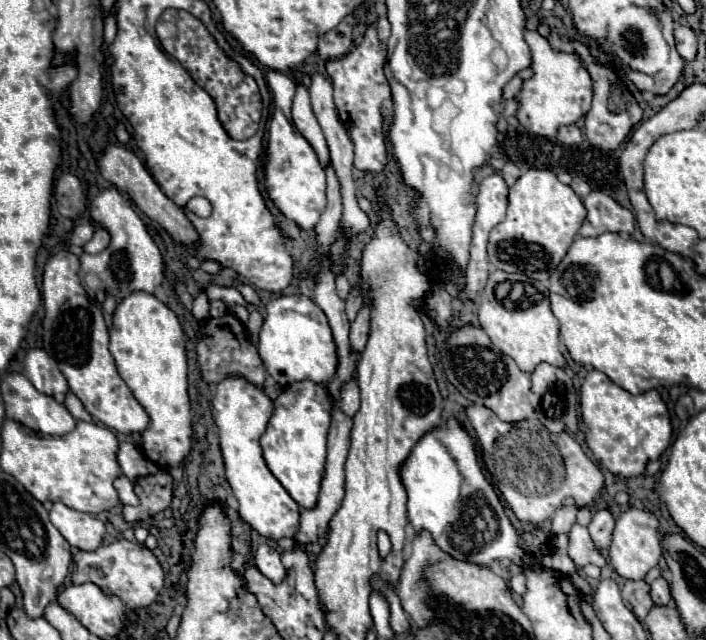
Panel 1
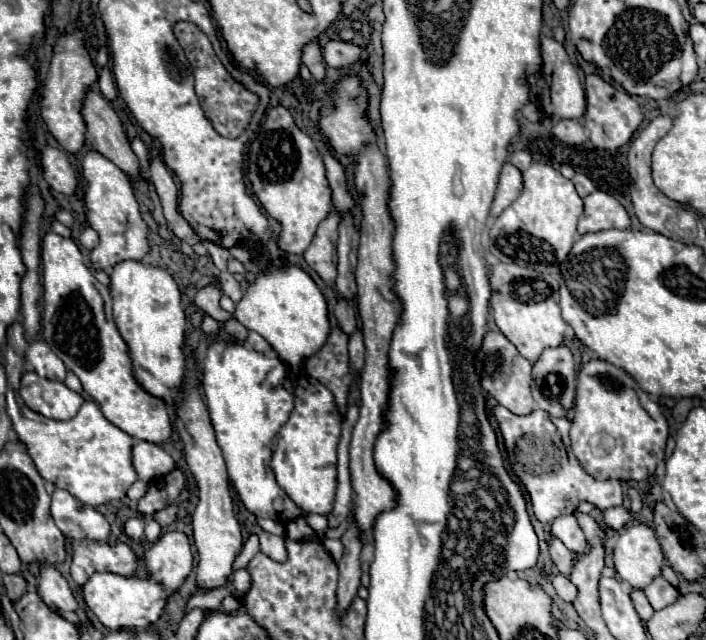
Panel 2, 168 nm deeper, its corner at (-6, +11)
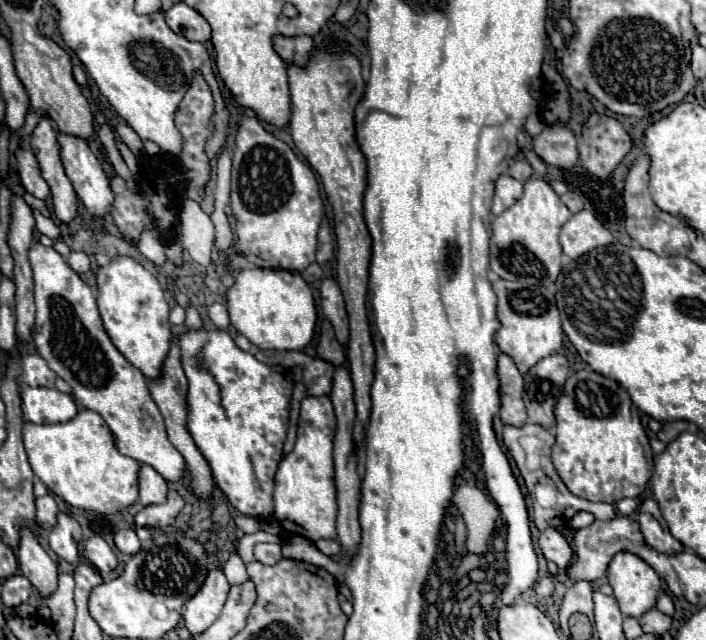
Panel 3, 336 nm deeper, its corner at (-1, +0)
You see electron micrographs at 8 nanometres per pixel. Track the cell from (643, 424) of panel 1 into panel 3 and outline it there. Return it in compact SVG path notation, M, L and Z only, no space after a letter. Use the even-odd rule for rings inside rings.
M581 369L567 379L555 417L557 443L551 457L571 493L605 503L641 495L653 473L653 451L627 389L591 369Z

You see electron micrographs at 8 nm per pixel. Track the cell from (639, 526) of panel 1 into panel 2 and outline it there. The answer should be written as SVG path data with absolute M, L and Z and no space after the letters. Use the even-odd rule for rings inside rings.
M632 524L614 548L614 570L632 588L644 590L664 566L664 554L652 528L644 524Z

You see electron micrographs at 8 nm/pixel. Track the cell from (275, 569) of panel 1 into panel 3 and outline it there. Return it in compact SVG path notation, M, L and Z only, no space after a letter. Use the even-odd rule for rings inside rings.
M257 543L255 545L255 559L263 565L275 565L283 559L279 543Z

